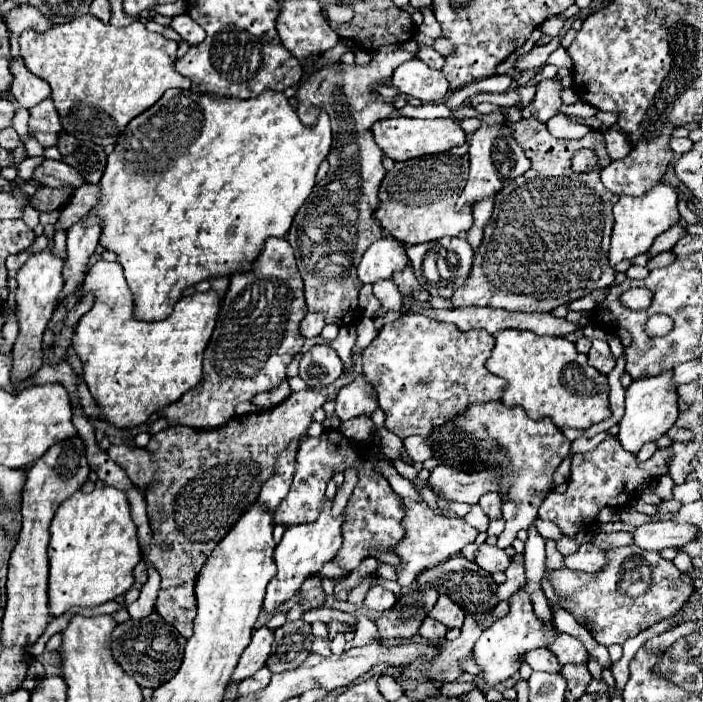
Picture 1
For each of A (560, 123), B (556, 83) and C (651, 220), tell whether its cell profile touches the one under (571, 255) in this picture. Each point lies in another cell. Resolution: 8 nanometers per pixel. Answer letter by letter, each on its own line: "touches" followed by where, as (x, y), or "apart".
A: touches (563, 137)
B: touches (535, 119)
C: touches (611, 232)

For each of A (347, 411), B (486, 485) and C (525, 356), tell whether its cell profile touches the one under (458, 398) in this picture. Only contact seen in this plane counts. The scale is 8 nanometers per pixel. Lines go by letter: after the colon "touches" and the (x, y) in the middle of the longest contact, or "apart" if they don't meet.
A: touches (369, 380)
B: apart
C: touches (491, 371)

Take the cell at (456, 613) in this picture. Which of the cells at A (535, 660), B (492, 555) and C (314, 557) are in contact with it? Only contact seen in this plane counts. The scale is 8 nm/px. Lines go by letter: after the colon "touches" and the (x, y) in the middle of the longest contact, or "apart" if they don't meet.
A: apart
B: apart
C: apart

